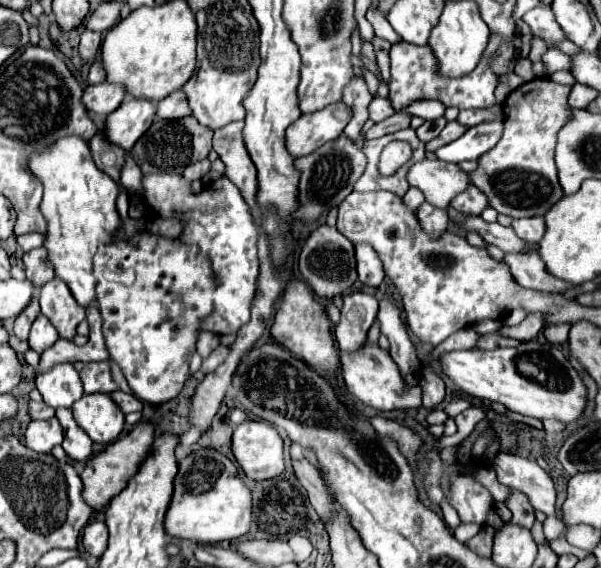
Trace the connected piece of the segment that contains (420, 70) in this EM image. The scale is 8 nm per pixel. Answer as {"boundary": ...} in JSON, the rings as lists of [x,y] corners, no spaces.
{"boundary":[[[493,34],[489,40],[489,46],[477,64],[477,68],[461,78],[443,78],[435,72],[435,60],[433,52],[427,46],[415,46],[409,42],[397,42],[391,46],[391,80],[389,80],[389,102],[395,110],[403,110],[409,104],[417,100],[439,100],[446,107],[458,109],[487,108],[497,104],[495,100],[495,88],[497,88],[497,76],[489,70],[489,58],[493,52],[497,52],[501,44],[501,36]]]}

